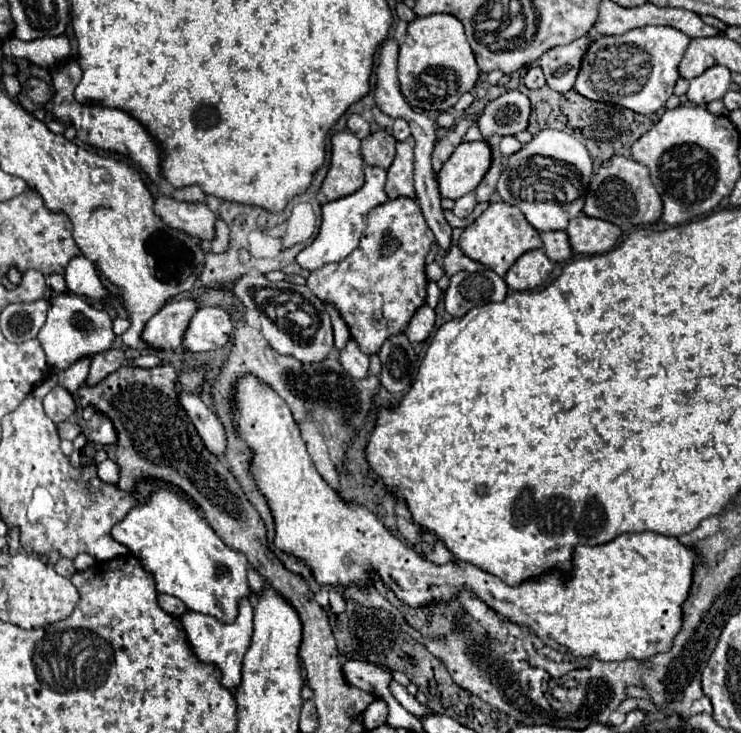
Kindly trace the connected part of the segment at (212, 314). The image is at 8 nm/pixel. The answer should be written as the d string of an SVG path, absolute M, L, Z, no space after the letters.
M199 308L183 334L183 348L189 352L217 350L229 342L233 322L223 308Z

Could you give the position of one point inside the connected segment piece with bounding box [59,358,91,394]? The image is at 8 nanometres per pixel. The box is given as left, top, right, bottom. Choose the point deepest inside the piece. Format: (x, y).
(74, 376)

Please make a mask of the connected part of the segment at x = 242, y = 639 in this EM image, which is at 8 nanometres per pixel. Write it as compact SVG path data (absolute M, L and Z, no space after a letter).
M243 598L239 602L239 614L231 624L221 624L213 616L205 616L191 610L185 616L181 616L181 622L197 658L201 662L213 662L215 666L221 668L221 680L225 688L237 688L237 684L241 684L243 656L251 644L251 634L253 634L253 606L249 598Z

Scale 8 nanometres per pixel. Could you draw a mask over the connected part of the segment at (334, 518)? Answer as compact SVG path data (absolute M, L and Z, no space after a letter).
M243 376L237 384L235 398L237 434L253 450L253 476L259 490L267 498L275 518L275 546L301 558L313 570L319 584L359 584L361 588L365 588L369 584L369 576L365 572L375 570L379 578L397 594L397 598L407 602L409 606L425 606L433 598L443 598L445 602L449 602L453 596L457 596L457 590L467 584L499 616L505 616L515 624L529 626L547 646L559 652L569 652L573 656L587 656L597 660L645 660L655 654L667 652L673 646L673 638L683 624L683 602L687 600L693 586L693 570L697 560L697 552L681 544L679 538L663 536L657 532L637 532L621 534L601 546L577 546L573 554L573 570L569 572L569 576L555 570L543 574L541 578L523 582L521 586L507 586L501 578L483 572L481 568L467 562L435 566L421 554L417 554L409 544L393 536L367 508L347 504L319 476L307 454L305 442L299 434L299 426L291 416L291 410L267 384L263 384L255 376Z

